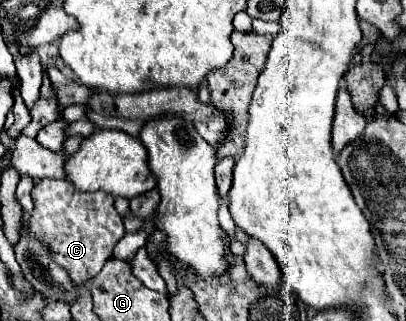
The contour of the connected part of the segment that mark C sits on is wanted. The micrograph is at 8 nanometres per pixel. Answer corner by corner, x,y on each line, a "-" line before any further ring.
45,178
43,182
39,180
35,184
31,198
33,198
33,212
29,216
27,232
31,236
35,236
37,240
43,240
43,244
47,244
47,248
51,248
51,254
55,254
55,258
53,258
55,264
59,264
71,276
71,280
75,280
75,284
87,282
93,276
97,276
97,272
111,258
115,244
125,234
123,220
113,206
113,196
107,192
79,192
73,188
73,184
69,180

